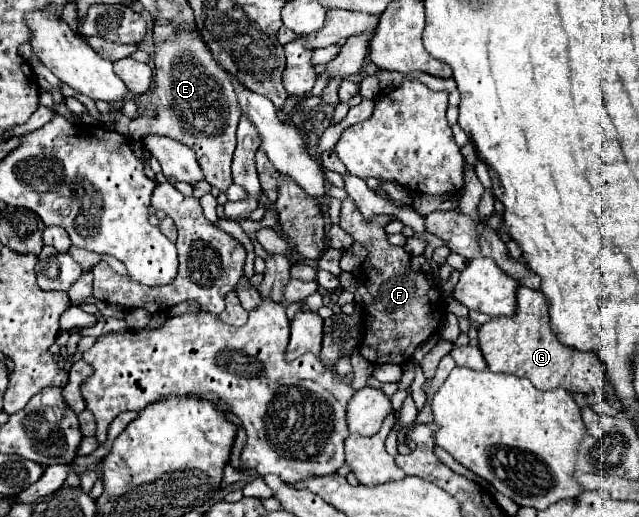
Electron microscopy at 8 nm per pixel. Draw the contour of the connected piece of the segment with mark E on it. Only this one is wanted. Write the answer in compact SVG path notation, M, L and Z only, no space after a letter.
M186 23L178 25L178 31L170 39L156 41L154 45L156 73L150 105L156 111L140 113L126 121L120 119L116 121L116 131L132 141L140 141L146 135L166 135L188 145L196 153L204 179L218 191L226 191L232 185L230 165L236 149L236 127L242 115L230 75L216 63L198 29Z

